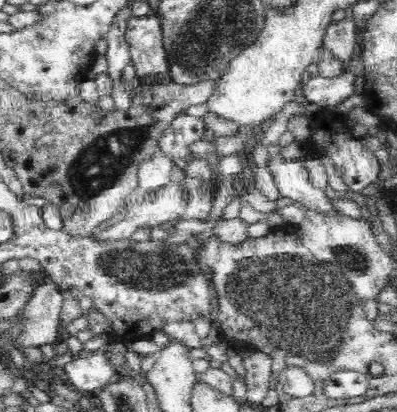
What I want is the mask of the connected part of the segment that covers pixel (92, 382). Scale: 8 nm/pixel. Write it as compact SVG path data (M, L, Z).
M102 350L93 351L93 354L88 358L75 357L64 366L64 373L79 394L84 391L98 393L118 377L118 369L109 363Z

